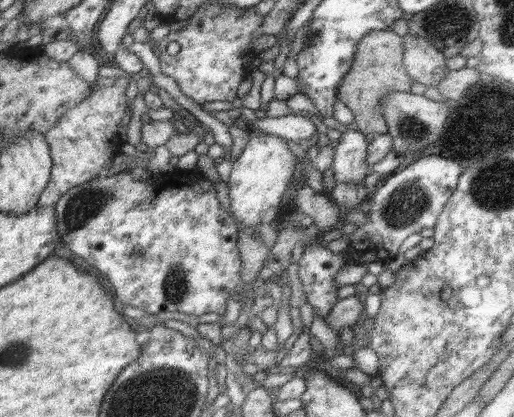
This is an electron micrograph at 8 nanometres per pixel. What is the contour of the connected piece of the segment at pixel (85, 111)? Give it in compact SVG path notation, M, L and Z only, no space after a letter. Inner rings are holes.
M129 76L115 78L112 86L90 88L90 93L76 106L67 110L59 121L43 137L51 156L49 181L40 193L37 206L53 206L69 189L104 171L104 162L119 153L123 145L116 128L124 116L126 96L124 92L129 83Z

